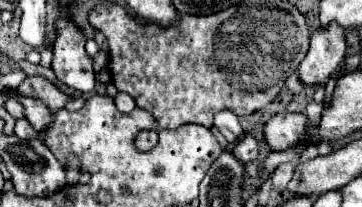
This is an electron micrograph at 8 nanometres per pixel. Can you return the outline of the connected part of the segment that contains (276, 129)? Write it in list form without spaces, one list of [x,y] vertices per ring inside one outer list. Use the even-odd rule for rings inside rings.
[[[281,110],[263,126],[263,138],[273,152],[281,152],[295,146],[301,140],[301,136],[305,134],[305,126],[305,114]]]

